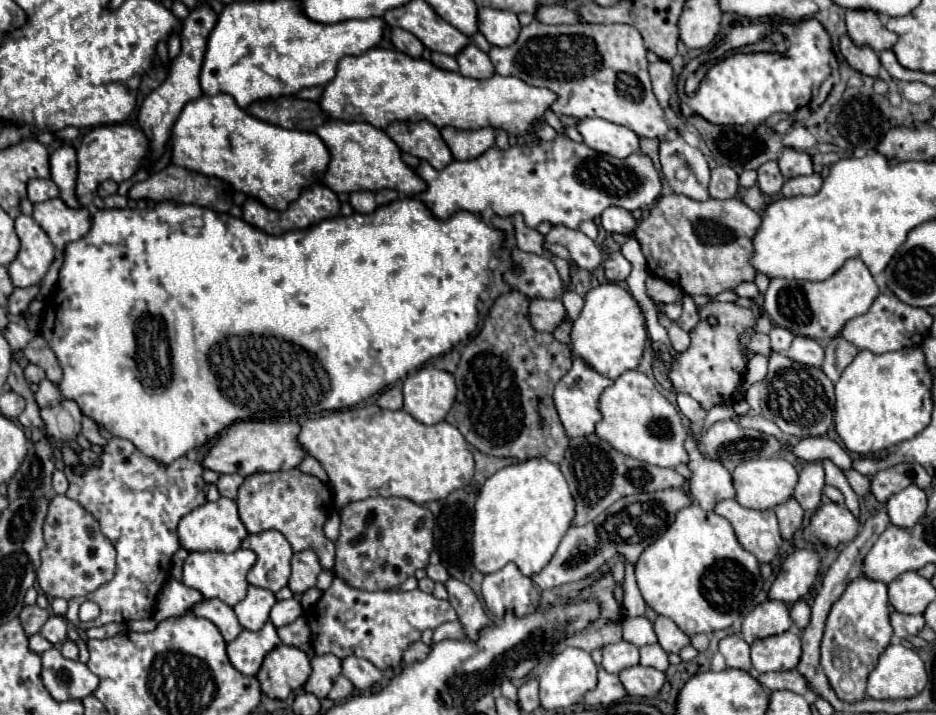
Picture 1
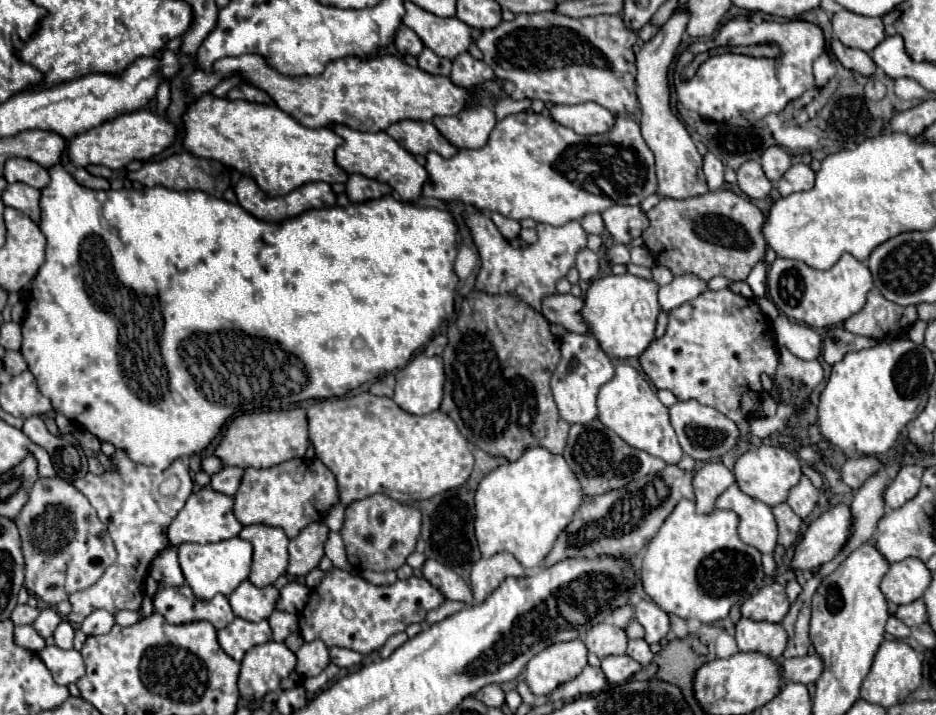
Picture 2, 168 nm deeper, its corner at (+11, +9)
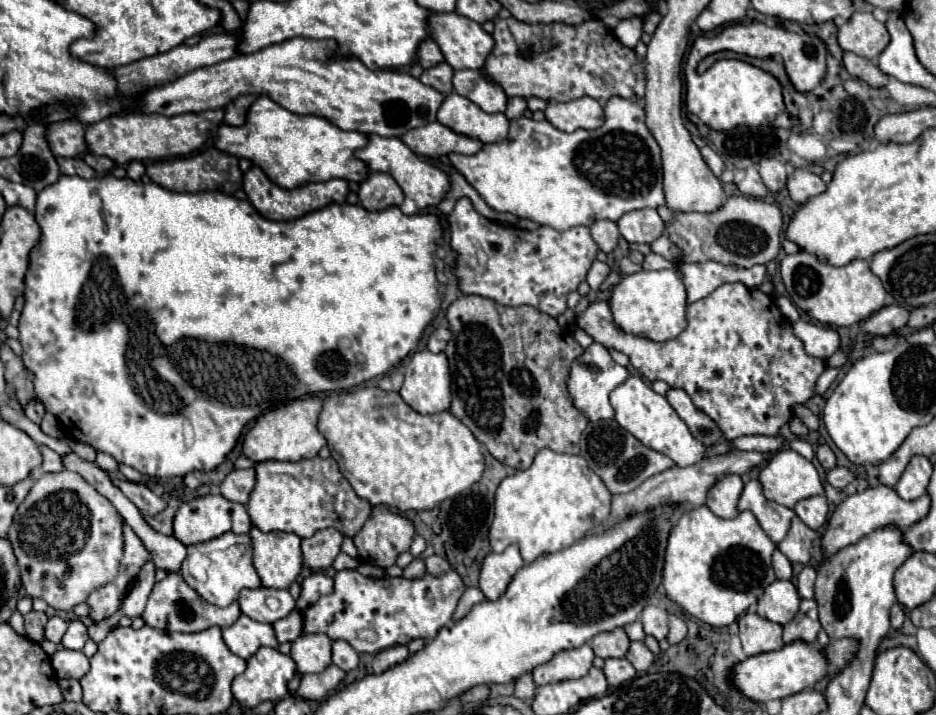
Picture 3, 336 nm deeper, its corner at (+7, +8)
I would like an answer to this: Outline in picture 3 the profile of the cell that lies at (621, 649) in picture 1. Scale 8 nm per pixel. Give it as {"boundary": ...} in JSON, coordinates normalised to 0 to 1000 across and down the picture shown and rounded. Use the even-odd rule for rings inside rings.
{"boundary":[[[658,878],[654,884],[635,890],[630,895],[630,903],[641,920],[665,920],[673,903],[673,892],[669,892],[667,878]]]}

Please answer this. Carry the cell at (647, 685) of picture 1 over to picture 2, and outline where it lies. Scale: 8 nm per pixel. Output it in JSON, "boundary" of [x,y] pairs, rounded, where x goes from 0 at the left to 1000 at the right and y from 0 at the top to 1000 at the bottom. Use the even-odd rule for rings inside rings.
{"boundary":[[[671,916],[643,922],[643,938],[652,955],[669,955],[684,936],[686,936],[686,930],[682,930],[682,924],[677,924]]]}

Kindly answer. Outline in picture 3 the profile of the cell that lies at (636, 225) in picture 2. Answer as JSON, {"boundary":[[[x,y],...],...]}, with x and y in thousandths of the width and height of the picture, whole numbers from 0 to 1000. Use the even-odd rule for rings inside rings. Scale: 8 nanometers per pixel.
{"boundary":[[[688,291],[688,294],[677,294],[667,299],[660,308],[660,319],[662,319],[662,327],[673,341],[675,338],[697,341],[701,333],[709,327],[709,310],[699,291]]]}

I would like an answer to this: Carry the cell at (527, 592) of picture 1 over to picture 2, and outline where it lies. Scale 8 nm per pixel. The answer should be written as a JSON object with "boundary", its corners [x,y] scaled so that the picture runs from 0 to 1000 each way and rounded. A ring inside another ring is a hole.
{"boundary":[[[530,773],[524,782],[513,782],[506,787],[506,796],[502,801],[502,813],[504,813],[504,829],[506,829],[506,841],[515,843],[541,807],[560,807],[560,793],[545,776],[545,773]]]}

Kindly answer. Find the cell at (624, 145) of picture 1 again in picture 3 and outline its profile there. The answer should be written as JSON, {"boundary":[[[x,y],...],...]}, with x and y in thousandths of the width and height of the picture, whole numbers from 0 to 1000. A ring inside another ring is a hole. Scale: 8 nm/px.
{"boundary":[[[622,134],[609,143],[588,143],[581,159],[583,168],[600,185],[613,185],[618,179],[635,182],[645,171],[645,154],[641,143],[630,134]]]}

